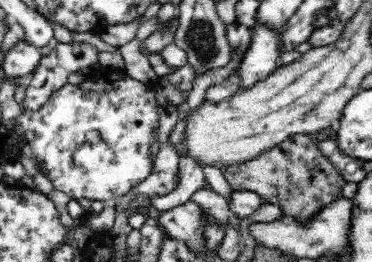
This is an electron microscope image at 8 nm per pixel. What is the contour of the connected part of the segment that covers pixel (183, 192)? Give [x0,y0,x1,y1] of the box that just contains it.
[125,155,209,212]

